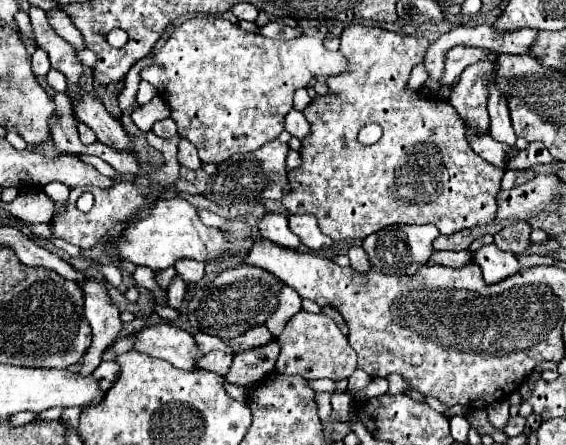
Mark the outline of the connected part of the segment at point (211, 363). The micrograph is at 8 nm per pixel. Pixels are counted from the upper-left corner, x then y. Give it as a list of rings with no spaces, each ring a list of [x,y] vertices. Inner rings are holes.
[[[215,350],[215,352],[205,354],[205,356],[197,362],[197,366],[199,366],[199,368],[203,368],[203,370],[219,372],[221,376],[225,376],[225,374],[227,374],[227,370],[229,370],[229,366],[231,366],[231,360],[233,360],[233,354]]]

